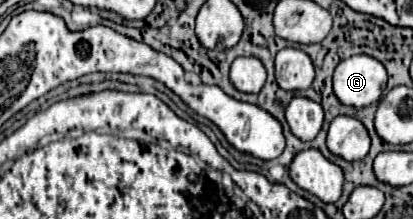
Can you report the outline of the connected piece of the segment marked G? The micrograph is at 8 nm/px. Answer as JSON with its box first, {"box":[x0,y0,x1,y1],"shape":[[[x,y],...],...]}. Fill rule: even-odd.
{"box":[333,55,387,107],"shape":[[[369,55],[343,59],[333,75],[333,91],[343,105],[365,107],[377,103],[387,85],[387,71]]]}

